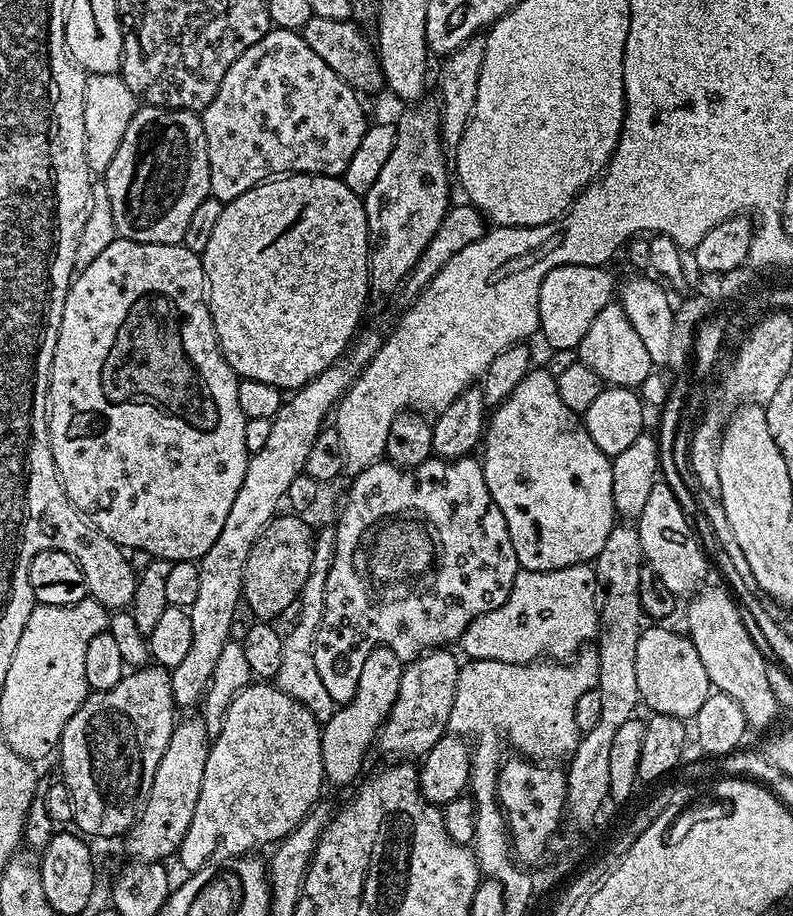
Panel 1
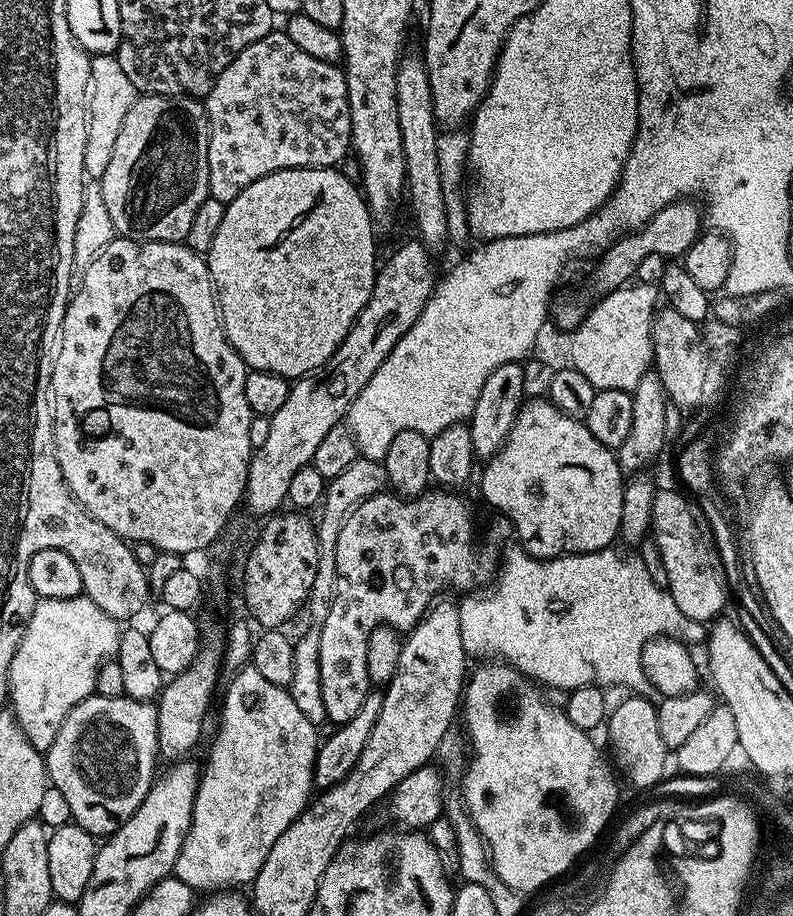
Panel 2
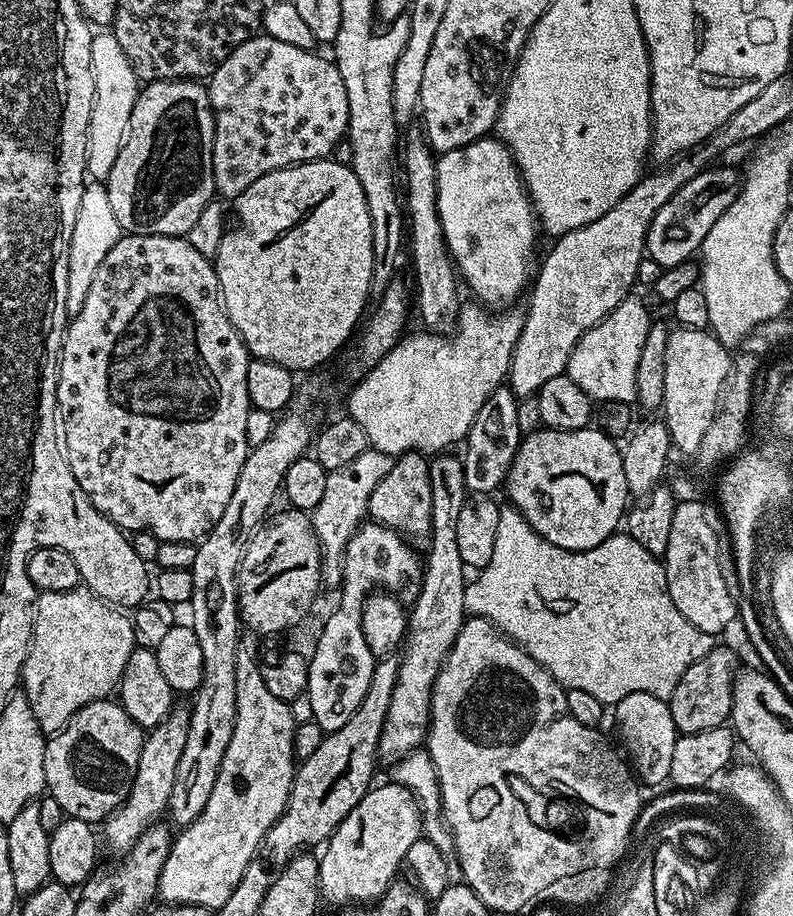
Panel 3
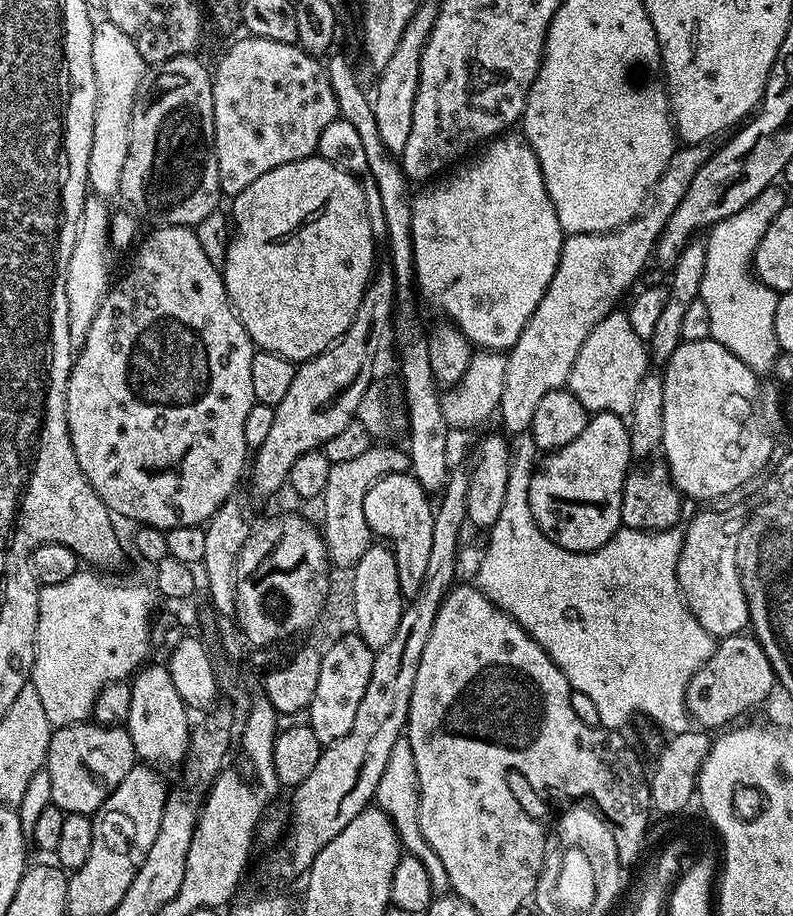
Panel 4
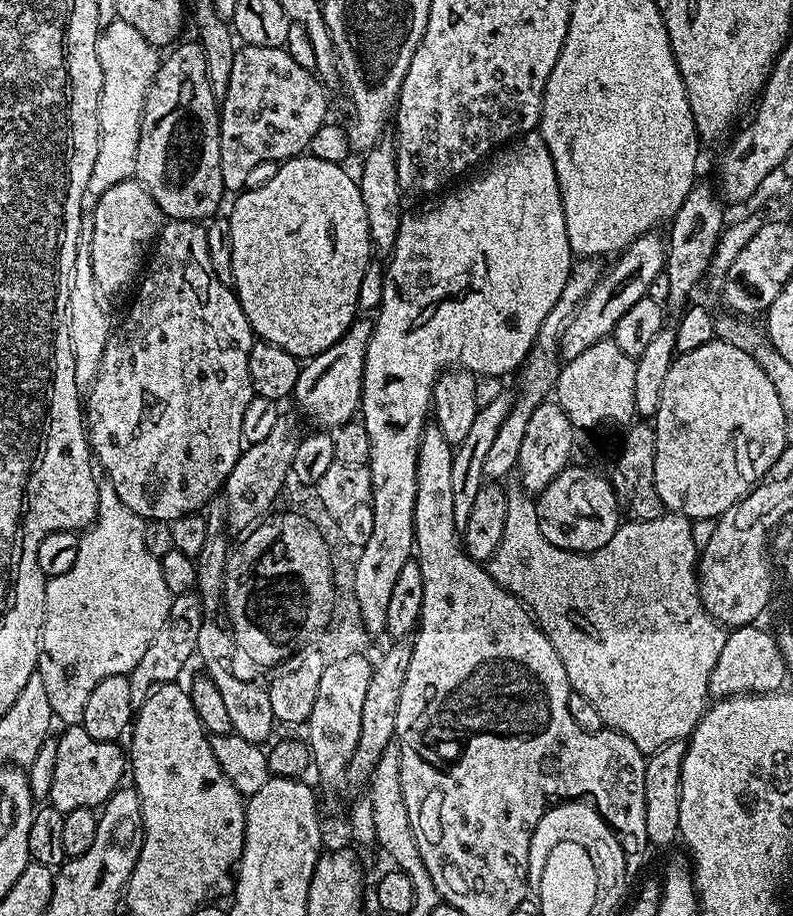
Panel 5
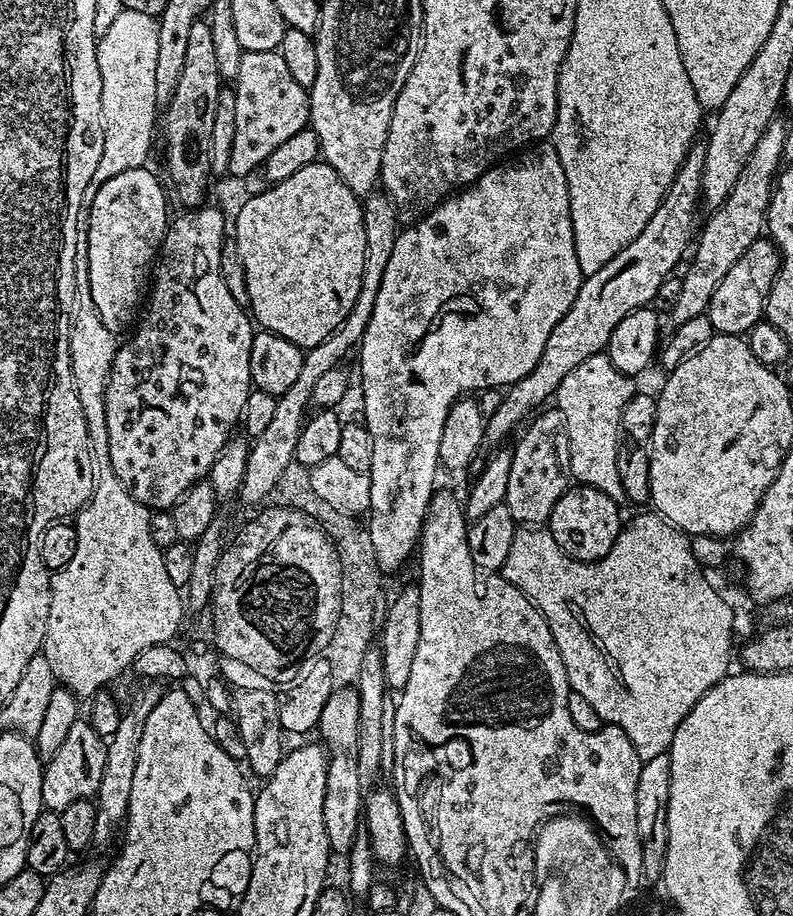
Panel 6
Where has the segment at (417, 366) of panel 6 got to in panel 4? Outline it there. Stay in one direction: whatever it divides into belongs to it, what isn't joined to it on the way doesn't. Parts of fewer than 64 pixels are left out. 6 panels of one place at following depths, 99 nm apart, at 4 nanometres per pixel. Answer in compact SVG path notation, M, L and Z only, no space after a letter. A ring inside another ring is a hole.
M509 130L487 141L483 145L482 151L484 153L481 156L473 155L471 159L464 162L469 162L469 164L461 163L459 166L445 171L439 179L421 187L424 189L412 196L412 245L414 246L414 266L416 267L416 290L423 303L425 300L430 307L437 308L444 315L441 317L457 324L477 349L503 353L516 345L518 334L522 334L526 322L530 322L530 314L534 314L538 302L542 302L542 294L546 294L546 286L550 282L550 278L554 278L554 270L558 268L558 258L564 245L566 233L558 222L558 214L554 210L554 202L550 202L550 194L546 194L546 182L542 178L538 158L531 146L528 145L528 139L524 135L519 131ZM380 542L369 546L362 558L358 558L351 578L354 586L354 615L357 619L355 635L360 636L368 648L382 648L393 637L394 630L398 629L406 605L398 590L398 566L394 562L391 547Z

